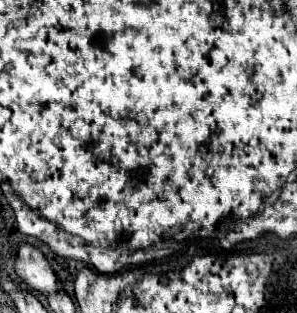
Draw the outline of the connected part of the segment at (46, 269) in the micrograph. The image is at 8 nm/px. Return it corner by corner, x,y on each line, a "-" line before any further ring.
20,244
18,254
16,254
16,274
20,280
40,296
56,296
58,294
58,282
56,274
52,272
48,260
44,254
30,246
30,244

